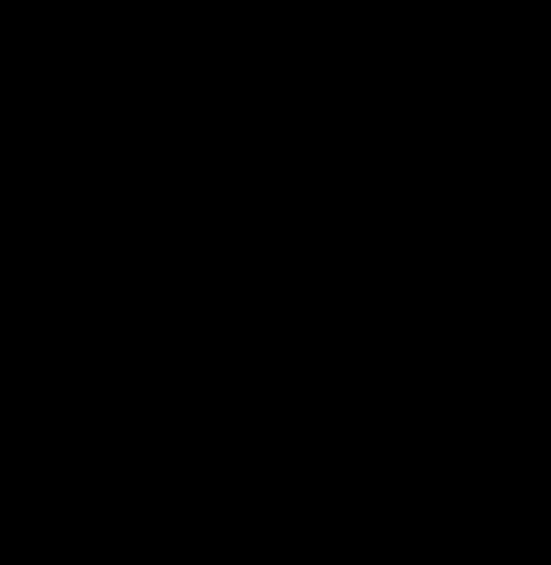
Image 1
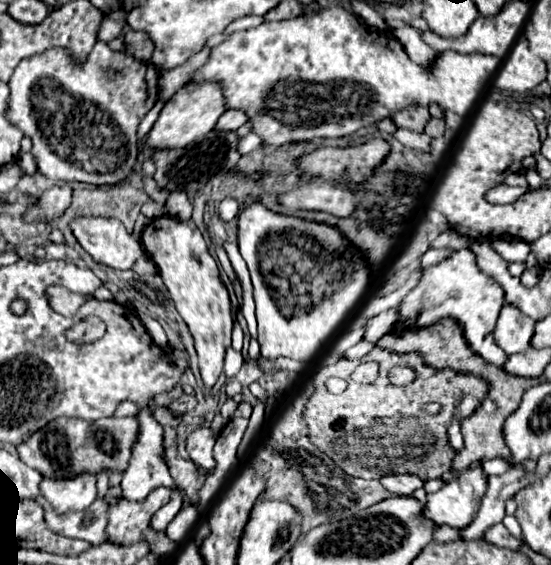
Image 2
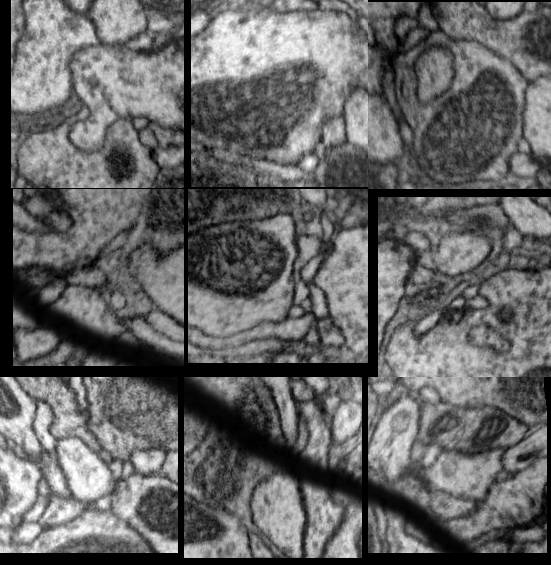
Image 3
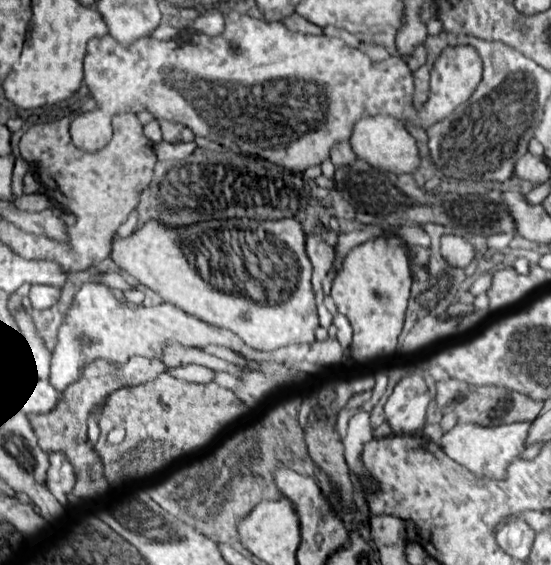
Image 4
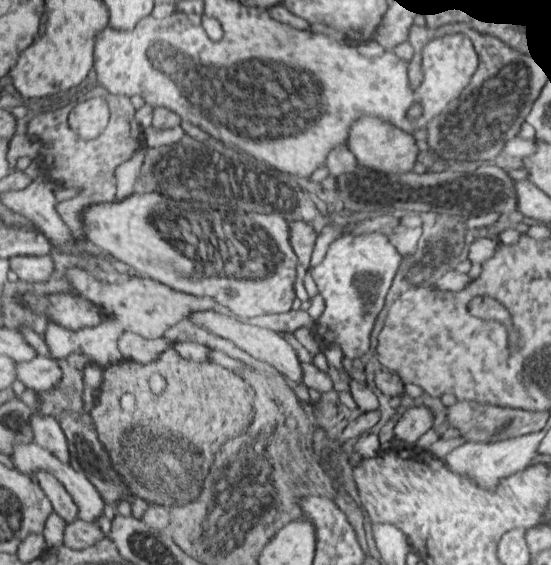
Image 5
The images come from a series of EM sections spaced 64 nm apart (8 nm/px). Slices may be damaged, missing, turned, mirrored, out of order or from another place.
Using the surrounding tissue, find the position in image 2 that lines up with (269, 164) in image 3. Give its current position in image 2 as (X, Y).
(292, 146)

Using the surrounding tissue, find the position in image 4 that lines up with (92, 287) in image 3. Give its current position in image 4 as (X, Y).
(105, 285)

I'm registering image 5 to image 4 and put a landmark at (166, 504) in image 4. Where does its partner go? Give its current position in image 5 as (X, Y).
(186, 543)

